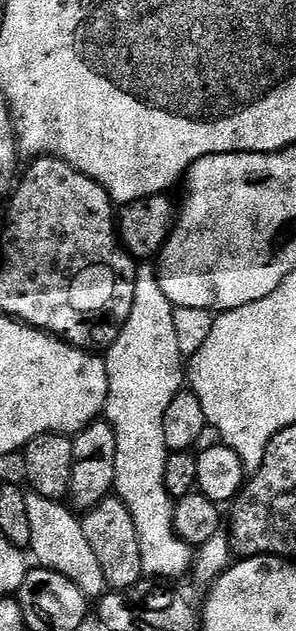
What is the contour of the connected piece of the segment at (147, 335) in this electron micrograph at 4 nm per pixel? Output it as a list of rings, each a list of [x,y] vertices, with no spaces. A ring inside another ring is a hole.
[[[144,262],[137,267],[136,285],[134,286],[134,306],[130,306],[130,318],[122,326],[118,338],[106,350],[108,366],[108,400],[104,403],[103,415],[114,430],[116,443],[116,457],[114,470],[116,471],[115,495],[125,504],[134,520],[134,529],[137,530],[138,546],[141,547],[141,570],[145,577],[157,576],[157,581],[172,582],[179,576],[184,576],[191,570],[196,580],[203,586],[215,584],[233,559],[232,547],[228,544],[227,535],[221,534],[210,538],[200,548],[192,549],[182,538],[176,536],[172,525],[172,505],[174,500],[168,495],[166,482],[166,464],[169,450],[166,438],[162,434],[162,418],[170,402],[182,391],[180,384],[180,364],[182,357],[178,350],[178,339],[174,328],[174,306],[166,294],[162,294],[160,277],[157,269],[151,263]]]

